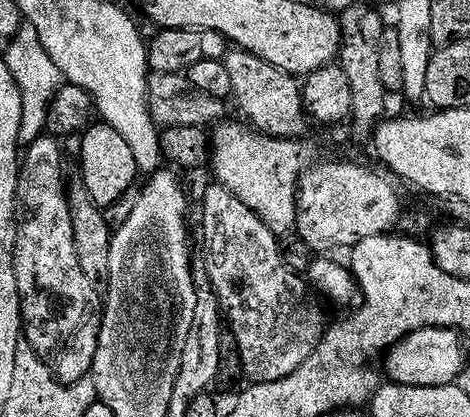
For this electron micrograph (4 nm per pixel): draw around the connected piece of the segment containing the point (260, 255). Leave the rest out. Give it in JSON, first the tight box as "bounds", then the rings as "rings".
{"bounds":[201,182,328,384],"rings":[[[217,182],[211,183],[211,185],[211,188],[202,196],[203,261],[201,260],[201,263],[208,274],[210,285],[214,288],[214,295],[218,298],[218,306],[221,308],[225,323],[228,325],[229,335],[231,332],[234,335],[235,342],[238,343],[238,356],[242,359],[242,372],[247,376],[247,381],[250,384],[280,382],[280,378],[288,378],[288,374],[292,374],[292,370],[299,368],[312,355],[312,350],[316,350],[316,346],[320,346],[322,335],[328,327],[328,319],[326,320],[321,306],[318,305],[319,297],[312,291],[311,285],[299,273],[292,271],[284,262],[279,237],[274,236],[272,230],[268,230],[268,226],[264,226],[264,222],[260,222],[260,218],[256,214],[252,214],[252,210],[248,210],[248,206],[244,206],[244,202],[240,202],[240,198],[236,198],[236,194],[232,194],[232,190],[228,190]]]}

